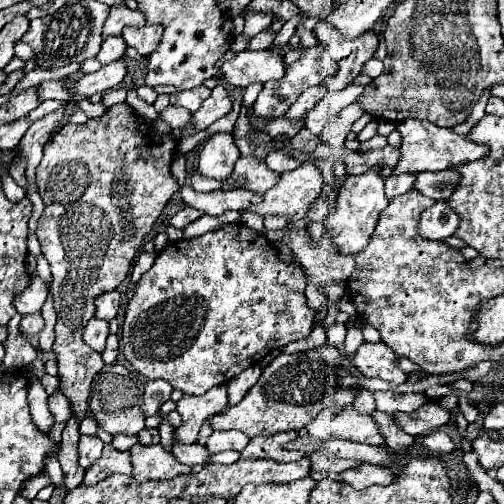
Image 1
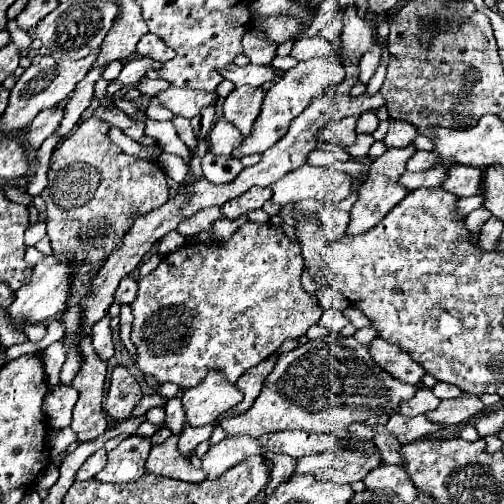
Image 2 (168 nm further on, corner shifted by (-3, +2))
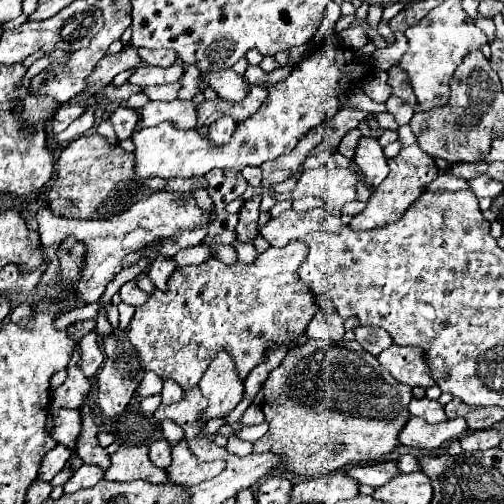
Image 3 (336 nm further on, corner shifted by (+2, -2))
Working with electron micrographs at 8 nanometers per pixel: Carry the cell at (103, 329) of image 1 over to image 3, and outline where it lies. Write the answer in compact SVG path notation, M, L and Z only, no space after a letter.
M91 331L91 333L87 333L83 339L81 339L81 343L77 345L77 349L79 349L79 367L83 369L83 373L85 373L85 377L95 377L95 373L99 371L99 367L101 367L101 363L103 363L103 353L101 353L101 349L99 349L99 343L97 343L97 333L95 331Z

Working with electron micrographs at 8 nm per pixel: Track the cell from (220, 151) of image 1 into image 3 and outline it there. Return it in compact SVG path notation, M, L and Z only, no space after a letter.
M223 115L215 123L209 125L209 139L217 145L225 145L231 139L235 127L237 127L237 123L229 115Z

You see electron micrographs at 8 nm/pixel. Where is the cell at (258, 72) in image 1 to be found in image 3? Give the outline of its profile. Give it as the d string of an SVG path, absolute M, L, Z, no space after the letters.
M221 69L221 71L209 71L205 75L205 81L203 81L205 87L211 87L215 89L215 93L221 97L221 99L227 99L227 101L241 101L247 93L247 83L243 79L243 75L235 73L233 69Z

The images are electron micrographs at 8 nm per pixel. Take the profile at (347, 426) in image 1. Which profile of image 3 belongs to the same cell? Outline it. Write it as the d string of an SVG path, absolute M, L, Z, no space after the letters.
M411 417L407 425L403 427L399 441L407 447L419 447L419 449L439 449L447 441L459 439L463 433L467 433L467 421L463 417L443 421L443 423L427 423L419 417Z

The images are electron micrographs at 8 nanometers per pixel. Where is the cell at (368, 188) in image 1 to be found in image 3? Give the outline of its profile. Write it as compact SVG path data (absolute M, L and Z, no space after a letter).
M419 145L403 147L397 157L389 159L389 167L391 167L391 171L389 171L387 179L379 187L373 189L373 195L367 201L365 211L353 217L351 229L369 231L369 229L377 229L377 227L383 227L383 225L399 221L403 217L403 213L407 211L407 207L411 203L415 203L421 197L421 193L425 191L425 187L439 175L437 165L435 165L435 157L425 153Z

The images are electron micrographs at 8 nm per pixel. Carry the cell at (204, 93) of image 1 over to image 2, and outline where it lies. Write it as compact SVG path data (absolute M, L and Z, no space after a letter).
M170 87L168 91L162 91L156 95L162 105L166 105L172 113L182 115L186 119L192 119L198 115L204 107L216 101L216 91L214 93L204 93L204 91L194 91L194 89L180 89L180 87Z

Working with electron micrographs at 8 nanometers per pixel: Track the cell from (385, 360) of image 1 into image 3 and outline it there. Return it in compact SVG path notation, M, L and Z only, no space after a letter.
M391 345L383 353L377 355L377 361L399 381L409 387L433 387L435 379L431 377L431 369L423 359L425 351L419 347L401 347Z

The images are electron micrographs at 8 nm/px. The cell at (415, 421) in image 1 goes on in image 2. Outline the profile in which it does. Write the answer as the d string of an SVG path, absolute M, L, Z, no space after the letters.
M460 395L456 399L442 399L436 411L428 411L426 417L436 421L438 425L458 425L468 421L472 415L480 413L484 409L482 401L476 395Z

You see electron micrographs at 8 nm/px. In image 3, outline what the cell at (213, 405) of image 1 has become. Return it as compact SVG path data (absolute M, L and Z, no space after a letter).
M221 349L217 357L211 361L207 373L199 381L199 389L203 397L209 401L203 413L205 421L215 417L225 419L243 399L243 379L235 369L233 357L225 349Z

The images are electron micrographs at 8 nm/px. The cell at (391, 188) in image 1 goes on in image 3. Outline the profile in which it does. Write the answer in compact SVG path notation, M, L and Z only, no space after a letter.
M439 175L427 189L431 191L465 191L469 189L465 179L459 179L455 175Z

